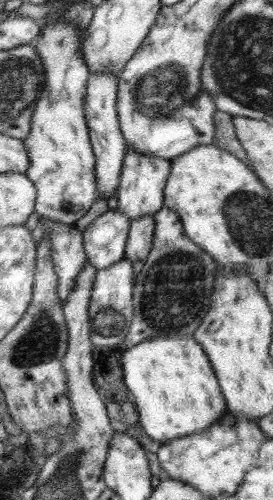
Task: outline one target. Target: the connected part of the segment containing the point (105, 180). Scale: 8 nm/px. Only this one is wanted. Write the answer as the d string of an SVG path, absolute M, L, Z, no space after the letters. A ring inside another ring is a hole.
M94 72L87 87L86 110L87 124L90 126L91 144L95 147L95 166L99 180L99 196L107 200L119 189L120 174L127 154L127 144L122 136L116 112L118 77L112 72Z

